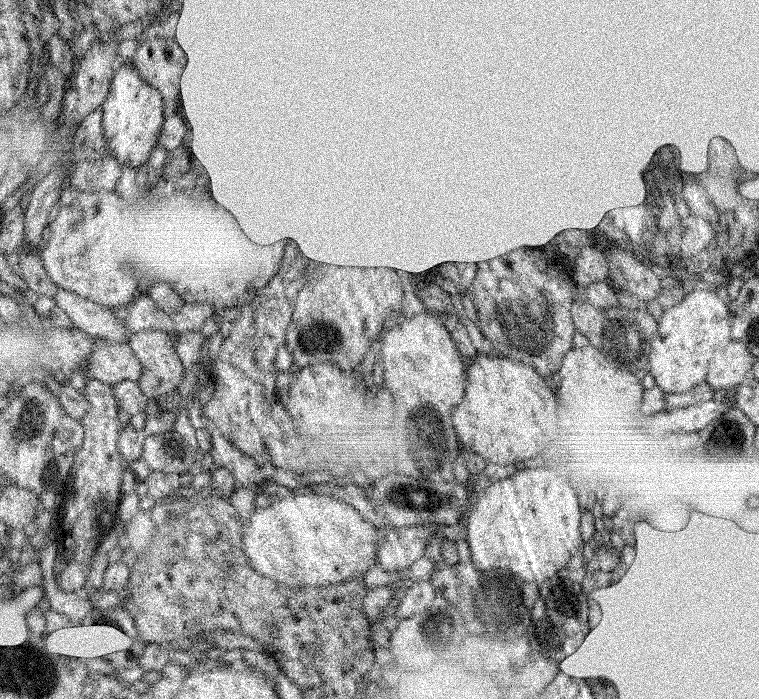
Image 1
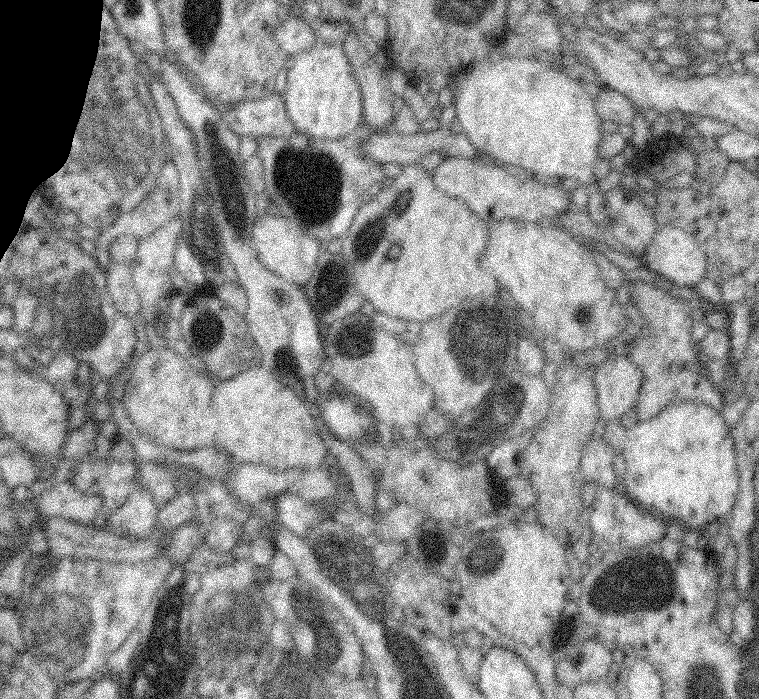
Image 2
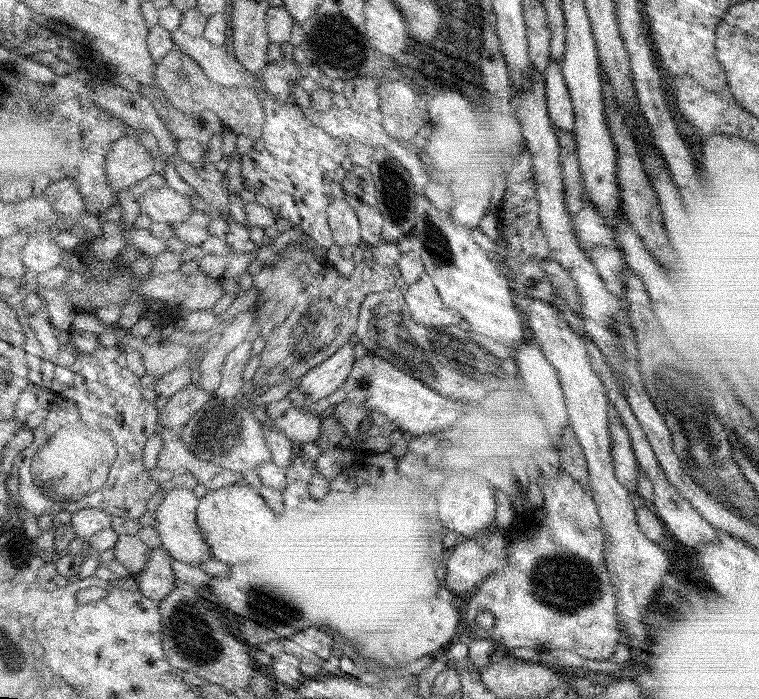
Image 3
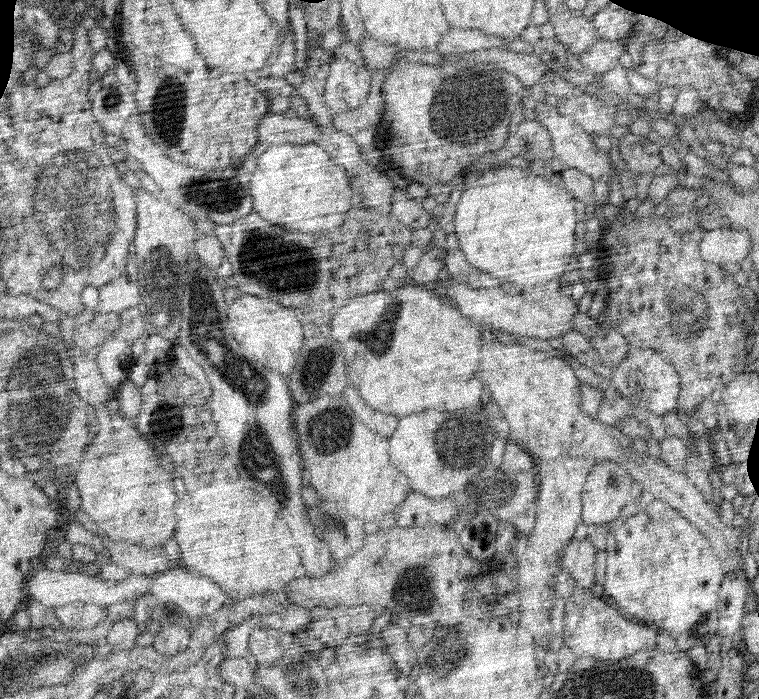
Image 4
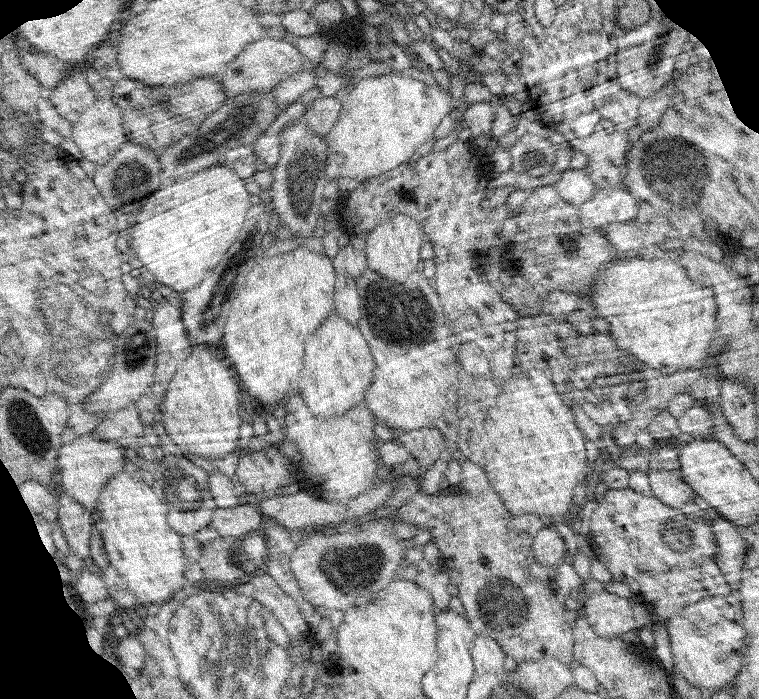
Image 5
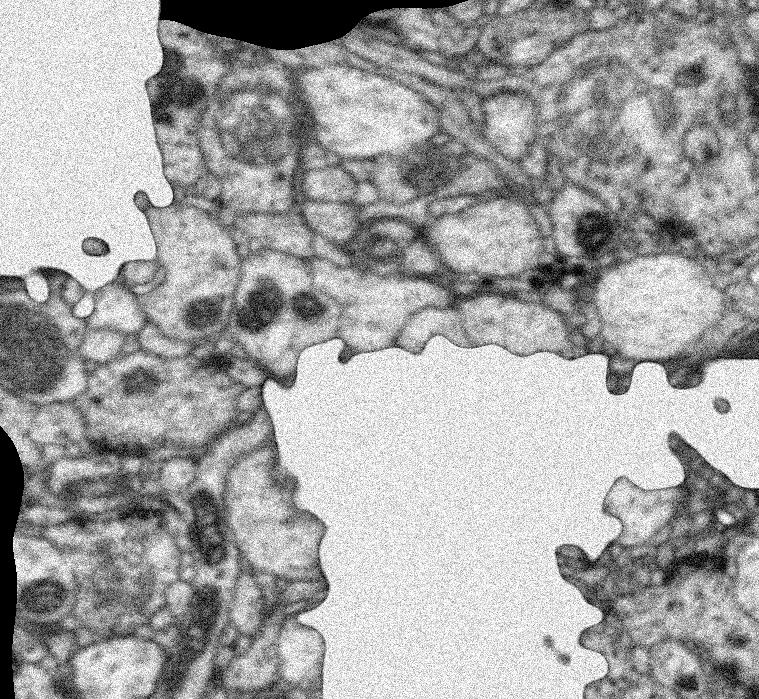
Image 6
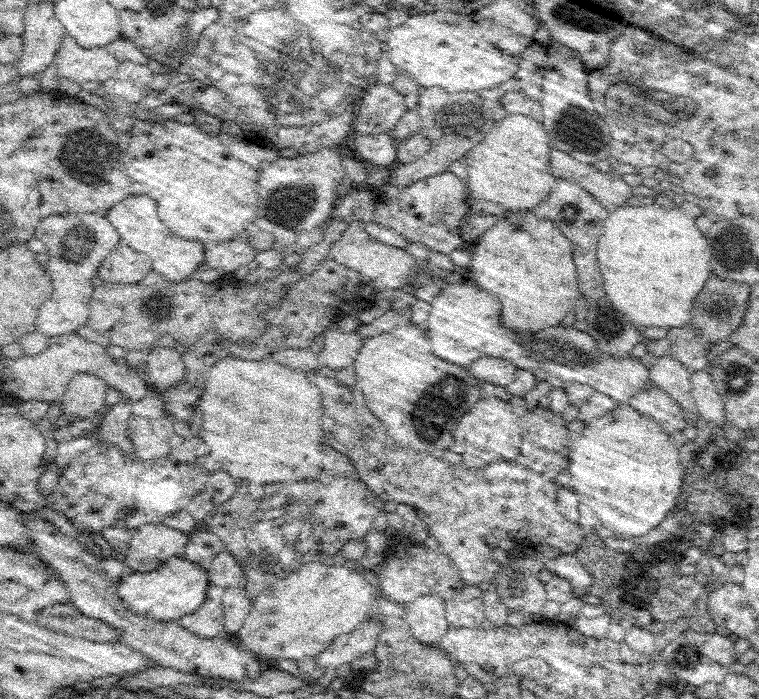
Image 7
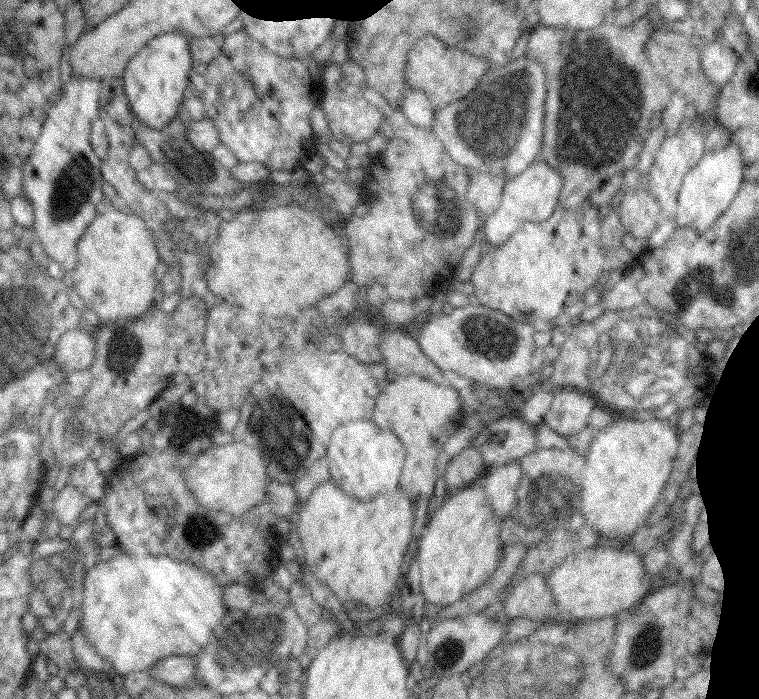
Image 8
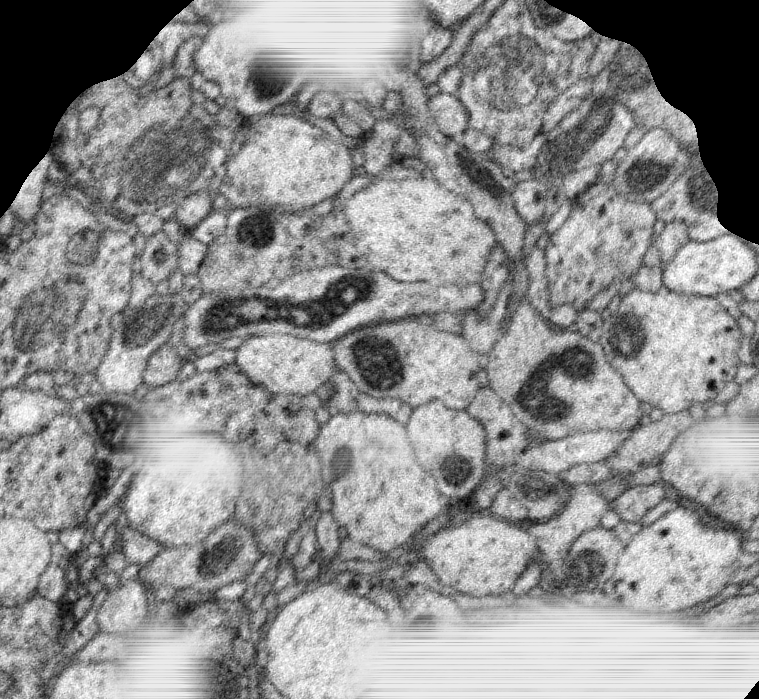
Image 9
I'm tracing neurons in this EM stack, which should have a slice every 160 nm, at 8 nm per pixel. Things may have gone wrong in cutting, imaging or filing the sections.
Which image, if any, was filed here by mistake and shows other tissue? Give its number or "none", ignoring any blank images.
3

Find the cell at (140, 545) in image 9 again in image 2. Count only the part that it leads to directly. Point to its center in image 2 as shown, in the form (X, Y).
(293, 36)

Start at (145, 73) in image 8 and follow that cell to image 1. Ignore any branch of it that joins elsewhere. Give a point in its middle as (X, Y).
(135, 117)

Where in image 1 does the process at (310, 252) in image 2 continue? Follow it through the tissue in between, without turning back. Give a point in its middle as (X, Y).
(323, 402)

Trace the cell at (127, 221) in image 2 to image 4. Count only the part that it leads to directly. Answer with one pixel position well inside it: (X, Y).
(121, 293)

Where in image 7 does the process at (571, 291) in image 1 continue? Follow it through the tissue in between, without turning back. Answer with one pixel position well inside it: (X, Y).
(428, 211)

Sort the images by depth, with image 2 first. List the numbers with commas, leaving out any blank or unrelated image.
2, 4, 9, 6, 8, 5, 7, 1

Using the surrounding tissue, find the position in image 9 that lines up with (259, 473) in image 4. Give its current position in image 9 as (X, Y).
(374, 282)

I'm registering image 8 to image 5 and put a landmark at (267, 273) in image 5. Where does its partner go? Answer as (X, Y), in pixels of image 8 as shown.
(350, 589)

